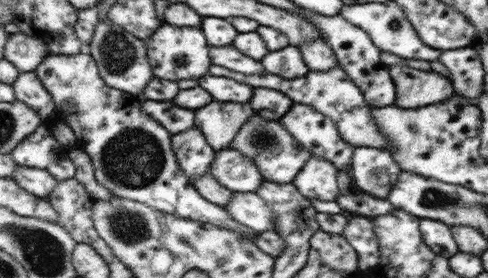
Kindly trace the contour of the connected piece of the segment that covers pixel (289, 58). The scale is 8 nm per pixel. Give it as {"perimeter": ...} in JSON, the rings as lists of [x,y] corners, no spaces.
{"perimeter":[[[290,45],[269,52],[264,56],[262,64],[264,64],[266,72],[284,76],[286,79],[296,79],[308,74],[309,71],[300,49]]]}

